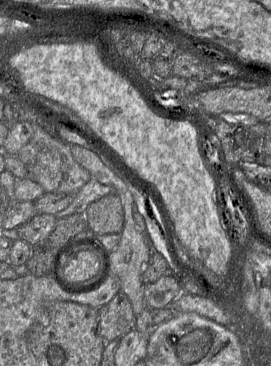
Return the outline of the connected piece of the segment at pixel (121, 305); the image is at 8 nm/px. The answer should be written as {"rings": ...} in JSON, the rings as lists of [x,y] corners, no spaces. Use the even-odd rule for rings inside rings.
{"rings":[[[121,291],[97,310],[98,334],[106,342],[120,339],[136,327],[136,315],[132,304]]]}

